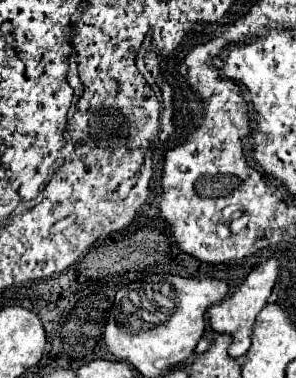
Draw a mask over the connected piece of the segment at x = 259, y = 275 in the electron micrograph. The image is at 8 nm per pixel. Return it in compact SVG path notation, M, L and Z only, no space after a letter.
M267 259L265 263L261 263L259 267L255 267L251 271L251 275L243 281L243 285L227 299L223 299L221 303L213 305L209 309L209 321L211 321L211 327L219 333L229 333L233 335L233 345L231 345L231 355L233 357L241 357L249 351L251 347L251 339L253 339L253 331L251 327L255 325L255 317L257 313L265 307L273 287L275 287L275 281L279 277L279 261L277 259Z

